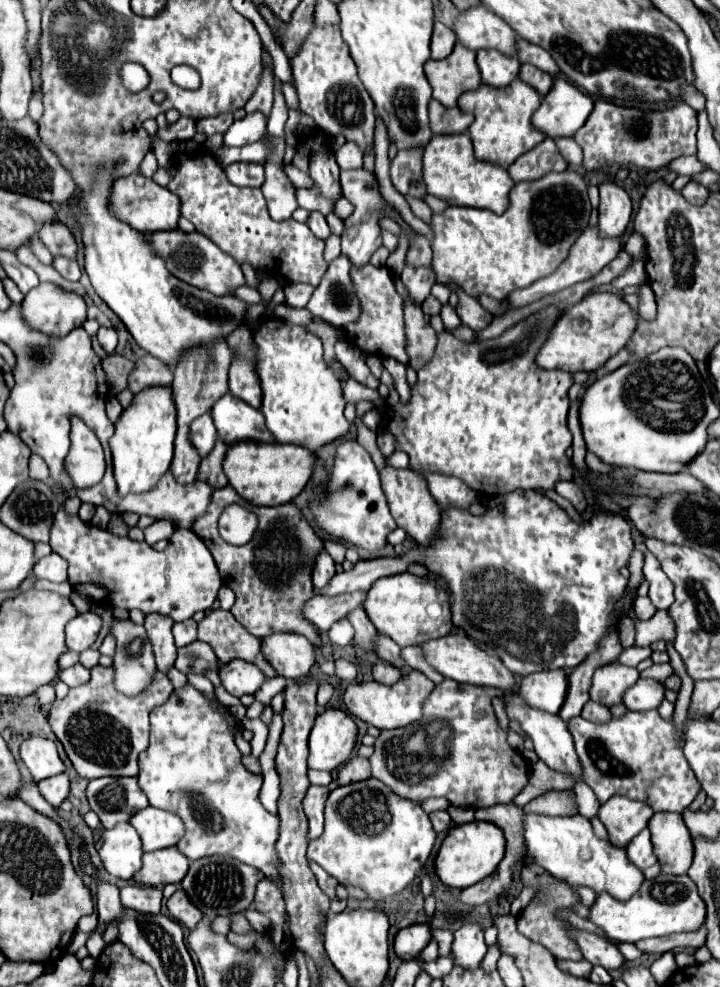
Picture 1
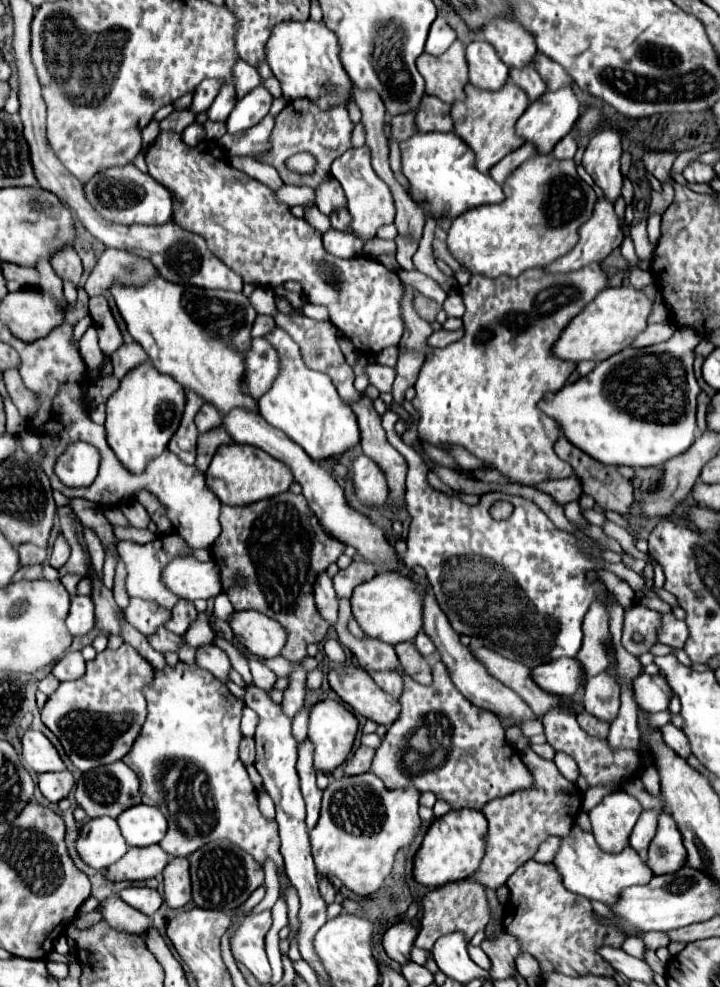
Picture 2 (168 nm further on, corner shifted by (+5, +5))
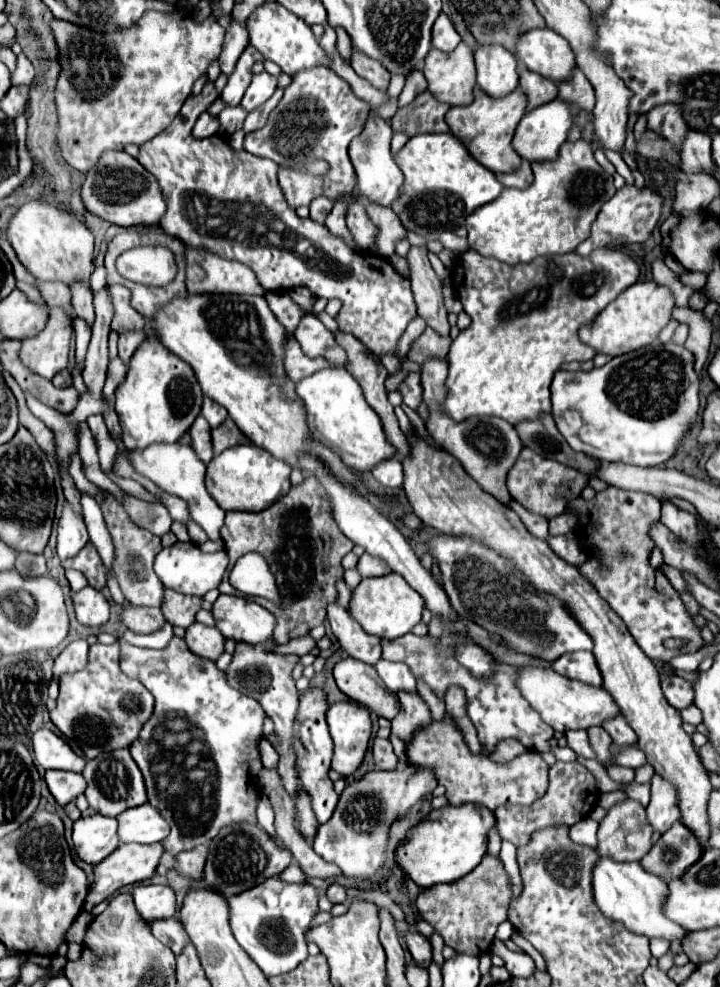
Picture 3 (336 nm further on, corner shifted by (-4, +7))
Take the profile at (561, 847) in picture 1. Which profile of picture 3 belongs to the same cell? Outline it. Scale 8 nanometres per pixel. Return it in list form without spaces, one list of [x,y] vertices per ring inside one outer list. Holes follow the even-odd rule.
[[[600,855],[592,869],[592,895],[598,909],[606,917],[624,923],[630,931],[638,935],[646,935],[648,939],[664,937],[672,941],[672,939],[682,939],[686,935],[686,931],[680,925],[672,923],[670,919],[662,915],[662,901],[664,901],[666,891],[668,891],[666,881],[662,881],[654,873],[648,873],[640,865],[640,861],[618,863],[610,857]]]

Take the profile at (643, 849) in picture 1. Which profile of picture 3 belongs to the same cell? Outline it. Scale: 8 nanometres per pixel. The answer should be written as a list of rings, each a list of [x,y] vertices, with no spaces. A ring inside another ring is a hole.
[[[660,775],[652,777],[652,799],[646,807],[646,817],[654,833],[660,833],[660,835],[668,831],[674,821],[680,819],[676,791]]]

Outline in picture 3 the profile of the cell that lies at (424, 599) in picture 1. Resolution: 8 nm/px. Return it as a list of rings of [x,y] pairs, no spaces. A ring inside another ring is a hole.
[[[396,573],[362,579],[360,585],[352,591],[350,599],[350,615],[362,625],[364,631],[382,639],[396,639],[410,633],[412,627],[422,621],[422,611],[422,597]]]

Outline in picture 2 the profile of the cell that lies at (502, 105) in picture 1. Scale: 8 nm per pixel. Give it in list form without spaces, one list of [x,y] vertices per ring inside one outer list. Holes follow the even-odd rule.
[[[511,81],[499,91],[483,91],[473,85],[465,87],[467,99],[463,103],[451,105],[451,119],[453,119],[453,133],[461,137],[475,153],[475,165],[481,173],[489,173],[489,169],[499,163],[505,155],[519,149],[523,139],[515,135],[515,123],[523,115],[529,105],[527,95],[515,87]]]

